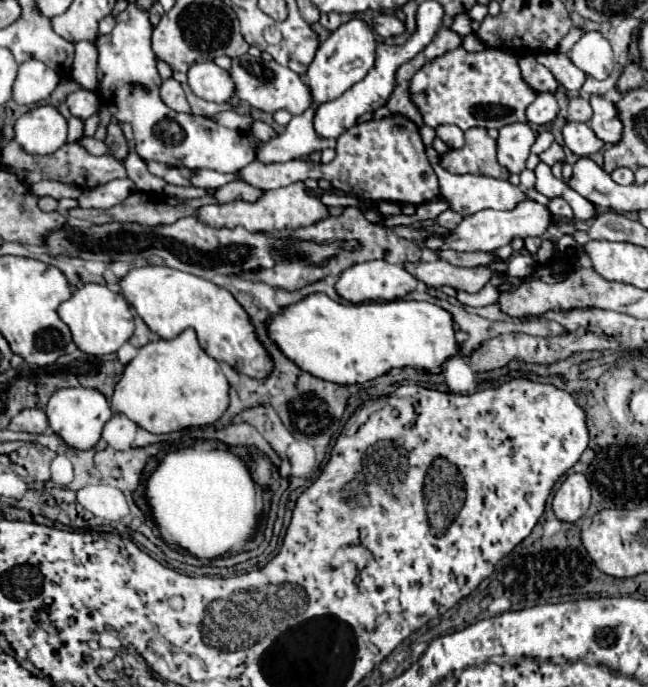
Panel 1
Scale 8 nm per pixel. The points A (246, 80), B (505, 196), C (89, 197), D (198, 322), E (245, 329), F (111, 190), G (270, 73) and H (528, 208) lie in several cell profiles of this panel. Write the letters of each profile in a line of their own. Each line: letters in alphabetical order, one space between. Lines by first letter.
A G
B
C F
D E
H

